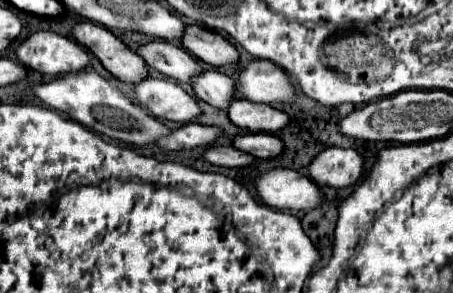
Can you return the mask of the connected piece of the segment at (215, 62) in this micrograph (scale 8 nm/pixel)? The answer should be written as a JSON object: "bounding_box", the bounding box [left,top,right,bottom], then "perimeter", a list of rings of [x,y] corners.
{"bounding_box":[182,24,238,66],"perimeter":[[[190,24],[184,28],[182,46],[190,54],[194,54],[198,60],[202,60],[210,66],[222,66],[222,64],[236,64],[238,62],[236,48],[222,34],[216,34],[210,28],[204,28],[198,24]]]}

